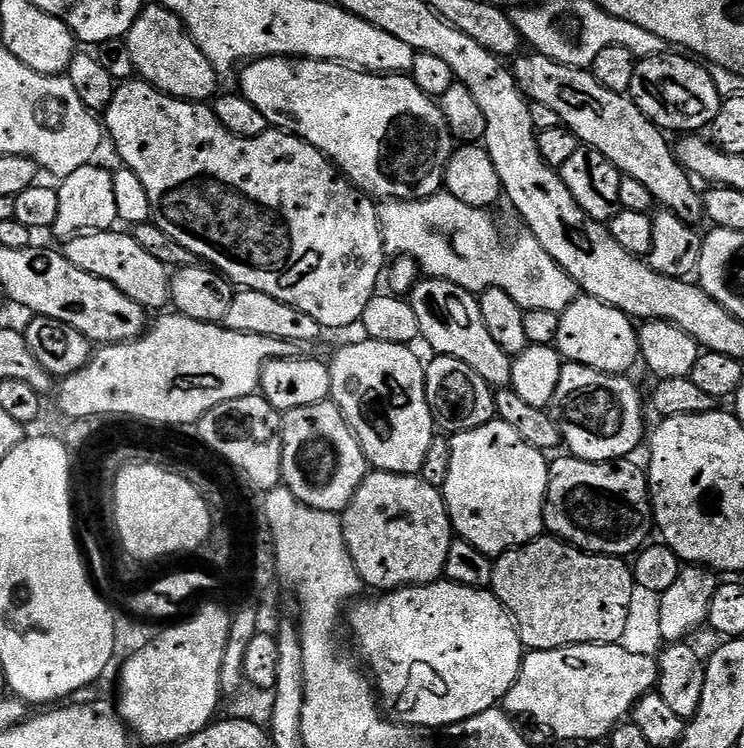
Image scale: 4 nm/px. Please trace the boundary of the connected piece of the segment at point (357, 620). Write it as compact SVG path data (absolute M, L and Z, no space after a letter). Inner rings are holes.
M443 578L435 584L388 590L377 596L380 596L377 600L361 599L351 609L352 636L360 647L359 659L368 663L367 671L374 681L379 703L395 723L416 730L455 726L503 701L518 678L526 649L520 641L516 621L497 596L482 588L458 586Z

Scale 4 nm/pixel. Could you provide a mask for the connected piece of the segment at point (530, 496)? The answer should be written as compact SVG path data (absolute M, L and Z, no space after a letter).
M495 419L486 426L478 426L474 430L455 433L450 440L450 475L446 477L442 489L444 504L448 508L448 517L452 519L453 533L459 539L470 542L470 546L478 546L478 550L482 550L482 554L493 558L502 555L504 552L509 552L511 548L520 548L524 544L529 544L532 540L539 540L546 532L544 527L544 499L548 489L549 463L549 457L545 453L539 452L534 446L530 446L530 442L525 442L512 427L506 426L506 422L501 420Z

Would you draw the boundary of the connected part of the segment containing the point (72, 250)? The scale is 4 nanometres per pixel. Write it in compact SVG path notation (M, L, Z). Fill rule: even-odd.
M127 231L116 232L83 232L81 236L73 236L63 245L62 251L71 264L78 266L86 274L94 274L122 290L134 302L138 302L145 310L152 308L167 309L170 304L170 272L158 258L153 258L150 250L142 250L138 242Z

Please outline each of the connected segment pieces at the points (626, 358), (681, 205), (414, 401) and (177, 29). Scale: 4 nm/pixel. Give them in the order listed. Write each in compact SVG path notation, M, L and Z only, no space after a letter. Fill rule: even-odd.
M583 294L577 295L576 301L566 311L560 313L560 325L554 347L565 361L581 364L599 372L628 374L640 360L640 337L632 317L606 302L598 302L598 298Z
M539 54L524 55L515 57L511 69L516 85L529 101L550 106L558 114L561 125L570 129L581 145L598 150L621 174L642 182L661 209L678 214L678 218L693 226L705 219L701 189L695 188L693 177L680 165L673 145L668 145L669 137L638 110L631 98L606 90L606 86L592 77L591 71L556 64Z
M360 338L357 344L346 345L333 360L330 360L330 399L342 410L350 430L362 446L369 465L382 472L419 473L422 462L426 462L426 450L430 450L432 437L438 432L430 414L430 406L426 402L425 365L422 360L420 364L419 358L412 351L413 349L406 344Z
M152 2L142 9L126 39L130 54L134 54L136 72L159 92L197 102L211 101L217 95L216 68L208 61L206 54L202 54L185 28L184 21L160 3Z

